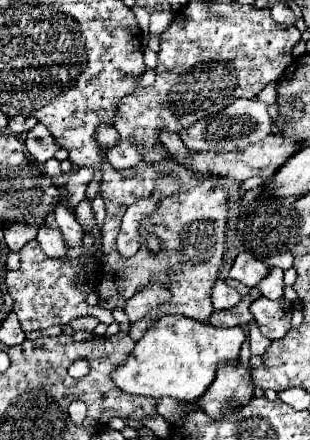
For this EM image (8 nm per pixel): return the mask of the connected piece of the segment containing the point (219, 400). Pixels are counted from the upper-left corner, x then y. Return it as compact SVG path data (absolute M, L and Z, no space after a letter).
M219 367L215 383L207 389L207 395L197 401L211 419L221 419L231 407L239 409L253 397L251 369L239 367Z

